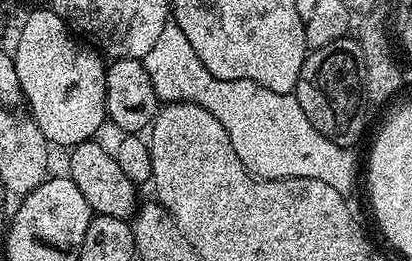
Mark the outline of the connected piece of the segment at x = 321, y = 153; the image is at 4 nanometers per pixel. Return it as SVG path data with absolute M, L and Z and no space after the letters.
M167 24L148 56L141 60L159 100L166 104L196 104L224 124L224 132L228 132L228 140L249 174L268 180L324 180L324 184L332 184L336 192L349 195L358 174L355 151L338 146L320 133L312 120L304 116L304 108L300 108L293 94L272 92L272 88L264 88L252 80L220 80L212 76L212 72L200 64L200 56L196 56L192 44L188 44L188 36L173 24Z

